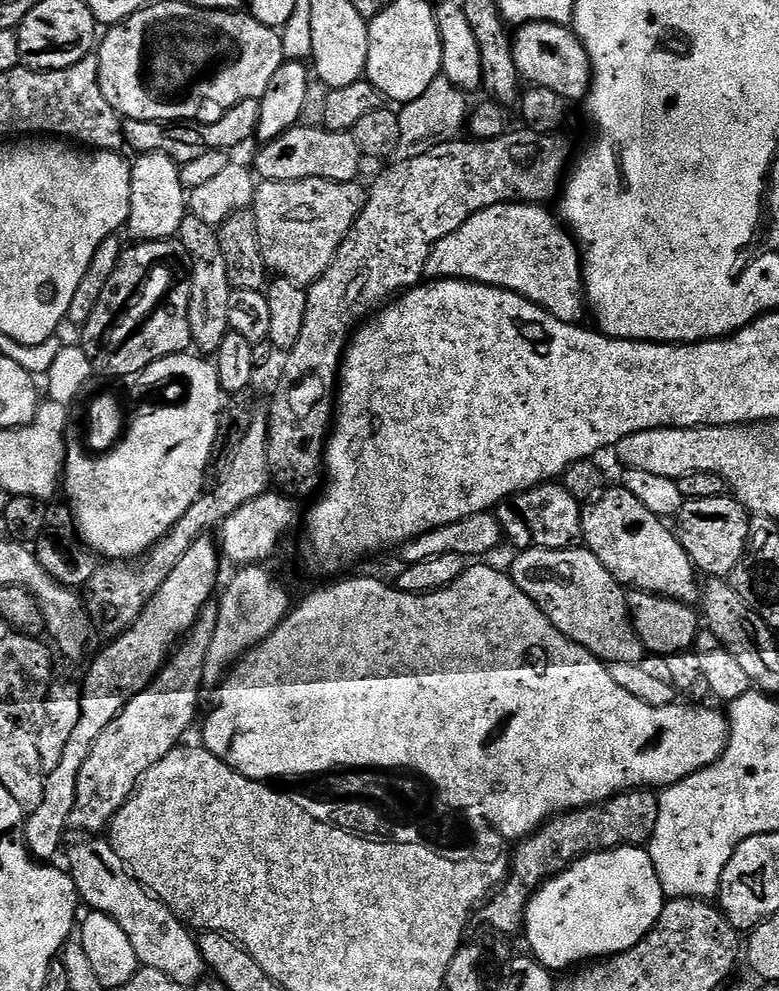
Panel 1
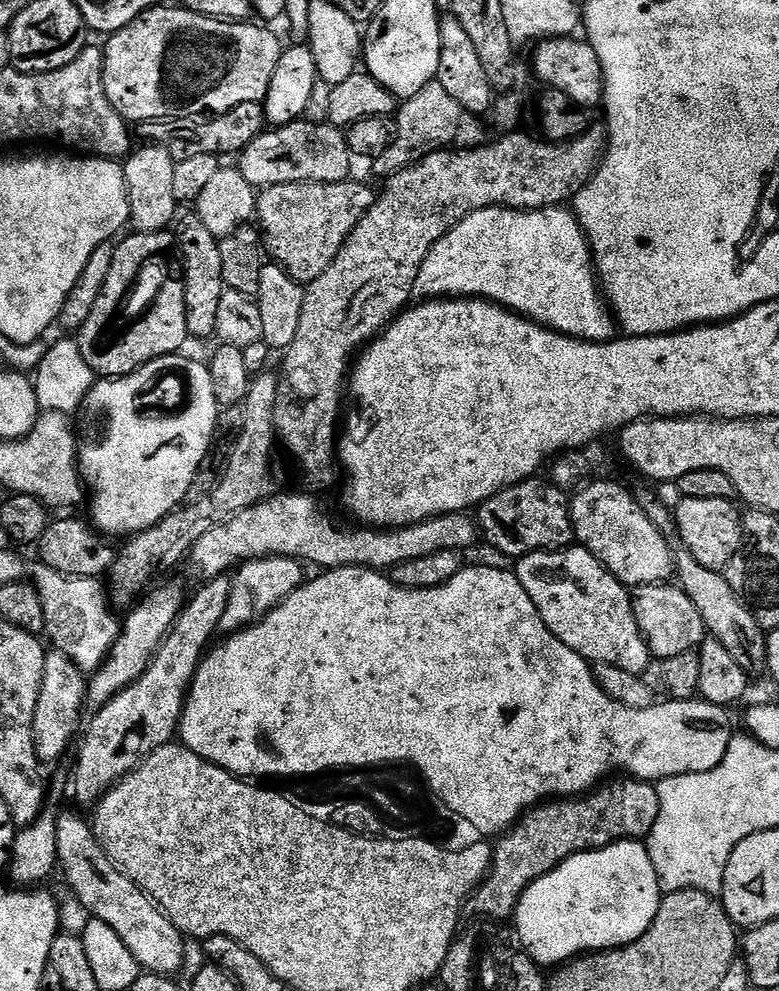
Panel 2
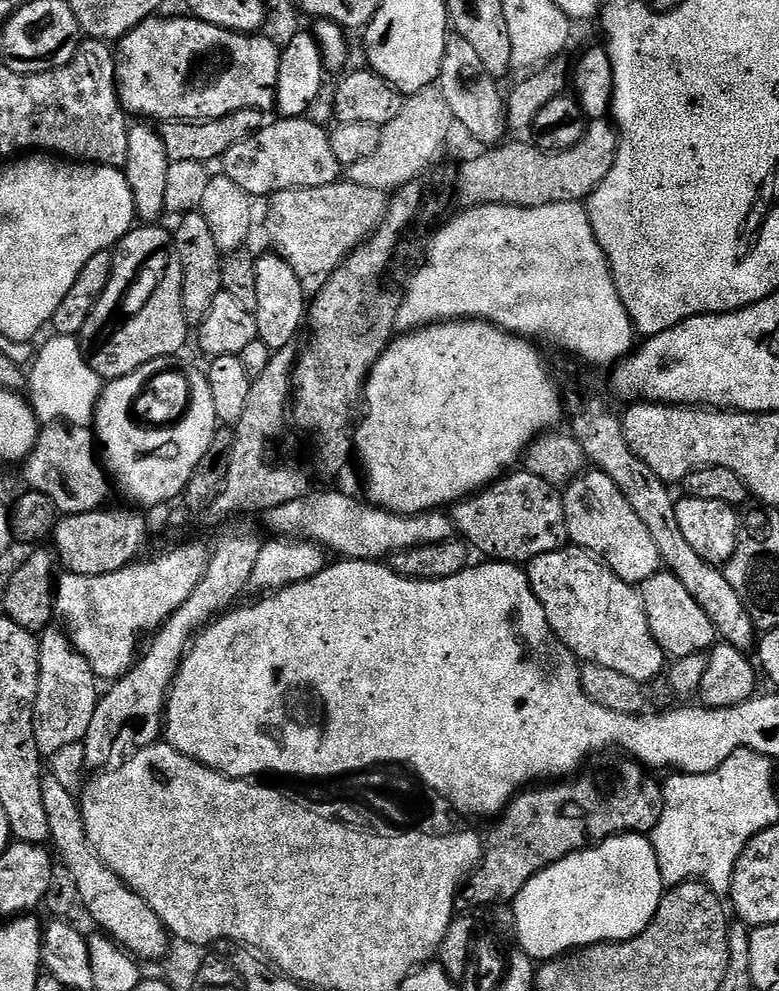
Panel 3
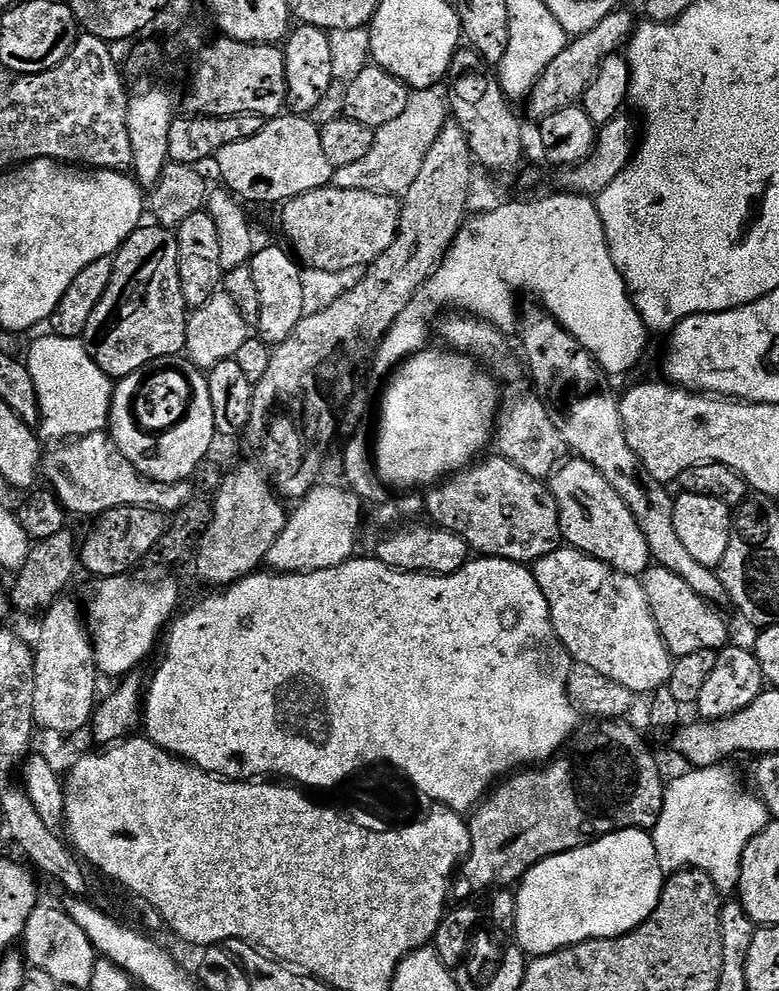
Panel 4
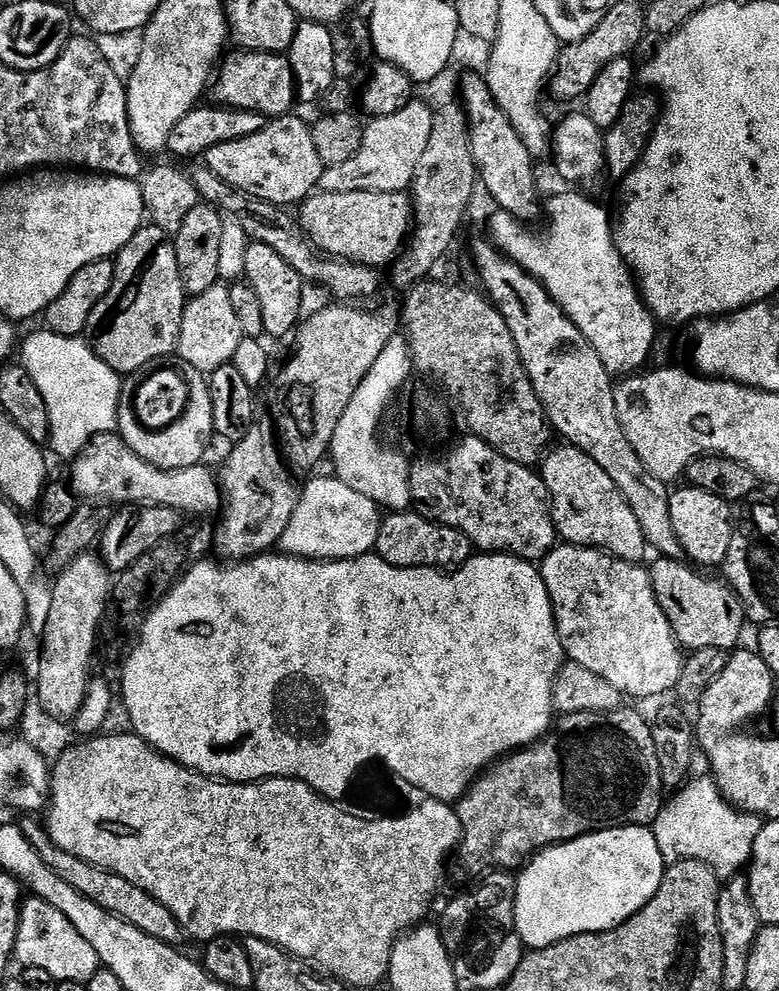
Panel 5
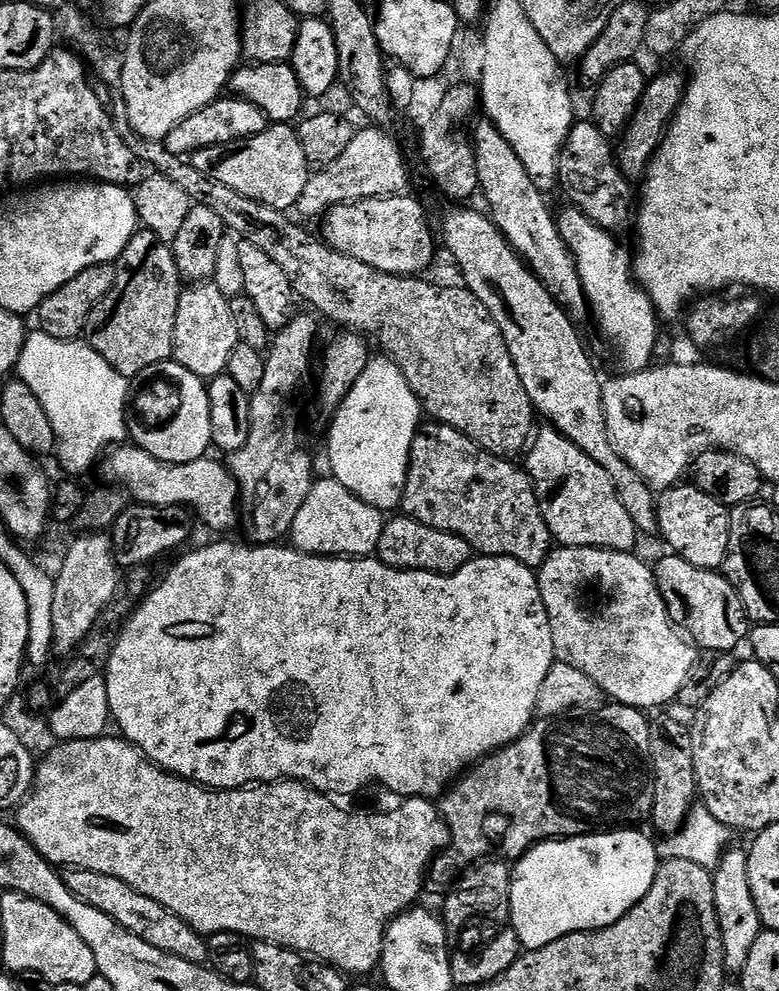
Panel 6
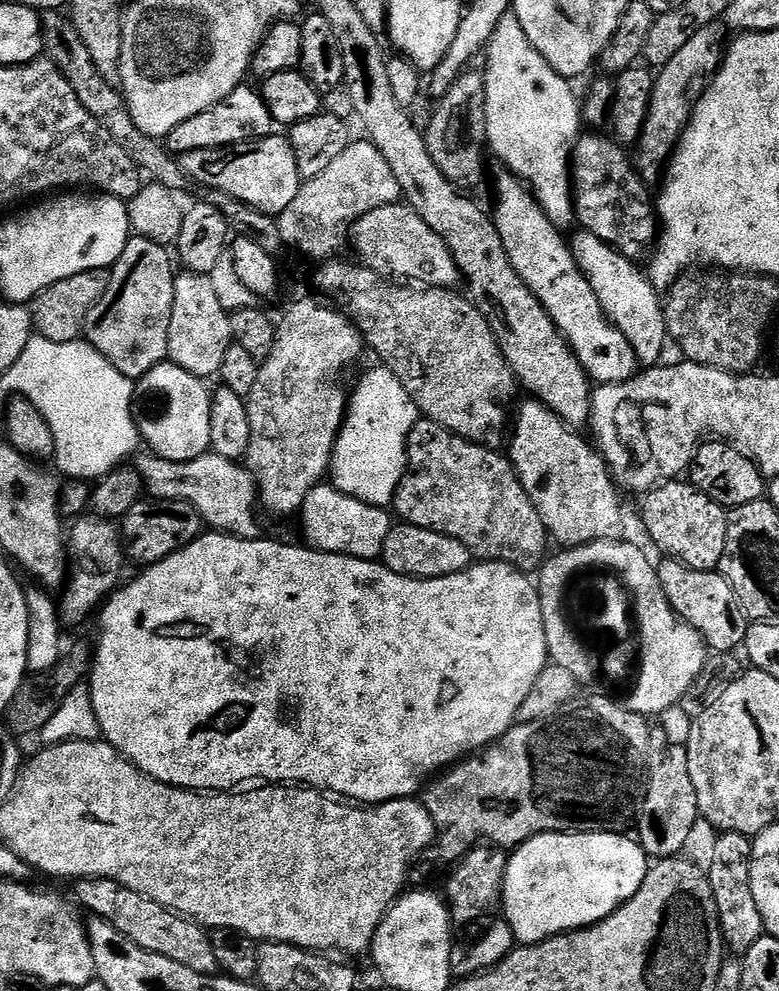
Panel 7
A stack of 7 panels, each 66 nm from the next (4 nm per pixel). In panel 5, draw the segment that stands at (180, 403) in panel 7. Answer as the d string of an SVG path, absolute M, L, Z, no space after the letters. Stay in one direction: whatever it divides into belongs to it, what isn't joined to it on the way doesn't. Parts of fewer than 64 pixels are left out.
M200 372L197 376L188 376L188 384L192 384L192 412L188 412L188 420L184 424L176 424L172 432L164 432L164 436L144 436L136 424L132 424L132 412L128 412L128 396L136 392L136 380L140 380L139 374L131 373L123 381L120 390L120 409L118 410L118 434L124 439L126 446L138 454L146 463L153 464L155 468L189 468L201 463L204 458L204 445L209 443L212 431L212 405L208 393L208 380L205 373Z

